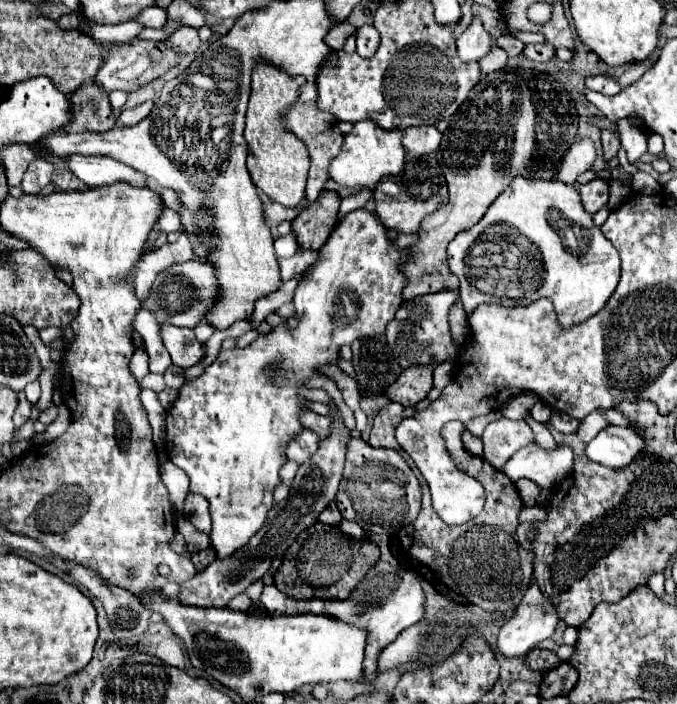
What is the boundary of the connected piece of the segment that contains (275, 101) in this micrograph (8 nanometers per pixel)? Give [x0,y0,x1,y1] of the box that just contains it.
[244,62,310,208]

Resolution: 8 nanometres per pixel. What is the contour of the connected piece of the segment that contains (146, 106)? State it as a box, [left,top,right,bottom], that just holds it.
[118,100,152,126]

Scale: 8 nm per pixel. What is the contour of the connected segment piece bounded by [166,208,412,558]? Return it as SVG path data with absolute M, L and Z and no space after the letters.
M358 208L358 210L352 210L348 212L334 228L334 232L330 234L328 242L314 252L316 254L316 262L312 266L308 266L304 270L304 276L300 278L298 282L298 288L294 292L294 306L296 306L296 314L286 318L282 324L274 326L268 334L262 334L258 336L252 344L248 344L246 348L234 348L234 350L220 350L218 358L214 360L214 364L210 364L200 376L196 378L190 378L190 380L184 380L180 392L178 392L178 398L176 402L168 408L166 412L166 452L168 452L168 458L180 466L188 478L190 478L190 490L192 494L200 494L204 496L208 502L210 502L210 516L212 516L212 534L210 534L210 542L218 554L218 558L226 558L226 554L234 554L236 550L244 548L248 544L248 538L252 534L256 534L256 530L260 530L260 526L264 524L264 518L268 514L268 510L272 508L272 492L274 488L282 482L280 478L280 468L286 464L286 446L288 442L304 430L302 422L300 422L300 414L302 412L310 412L308 404L310 400L302 396L302 390L306 388L306 380L312 378L312 376L324 376L324 372L320 372L318 368L320 366L338 366L338 360L340 360L340 348L344 344L350 344L362 336L380 336L384 334L384 328L386 324L394 318L396 310L400 308L400 304L404 302L402 300L402 290L406 288L408 284L408 278L406 274L402 272L404 264L412 258L412 250L410 248L398 248L394 246L394 242L388 238L388 230L384 228L384 224L380 224L376 212L370 212L366 208Z

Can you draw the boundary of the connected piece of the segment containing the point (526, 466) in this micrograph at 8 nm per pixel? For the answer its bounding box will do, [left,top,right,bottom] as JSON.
[500,443,574,488]

